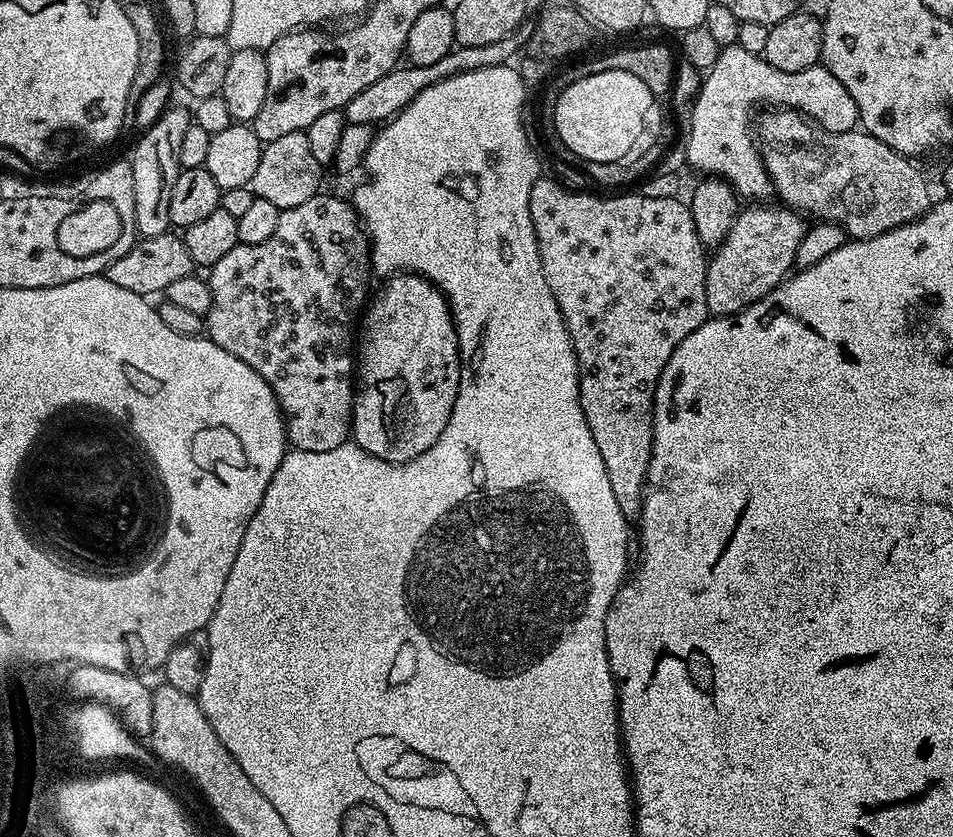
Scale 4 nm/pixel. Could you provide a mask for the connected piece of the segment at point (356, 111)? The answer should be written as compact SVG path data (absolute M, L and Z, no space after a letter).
M518 34L507 36L490 46L464 48L457 46L451 48L446 54L446 58L434 62L434 66L418 66L417 68L397 66L391 72L382 74L382 78L378 78L378 82L366 86L366 90L354 94L354 98L350 98L350 102L342 110L344 119L349 124L383 125L393 116L397 116L428 84L444 80L447 76L455 76L458 72L468 72L470 69L489 68L490 66L509 63L510 58L518 50L520 52L523 47L523 37L520 38L519 36Z

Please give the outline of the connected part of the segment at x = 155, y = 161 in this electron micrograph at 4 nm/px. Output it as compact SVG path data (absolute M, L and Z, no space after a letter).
M168 108L140 136L132 148L130 163L134 174L134 218L136 230L141 237L157 236L170 228L170 190L180 173L178 150L182 137L190 123L190 112L184 108Z

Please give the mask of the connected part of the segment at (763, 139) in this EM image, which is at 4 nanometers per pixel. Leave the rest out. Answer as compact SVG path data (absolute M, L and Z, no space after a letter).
M777 107L775 110L768 110L768 113L765 114L764 117L761 118L760 121L757 122L755 121L754 124L754 136L755 139L758 141L758 147L760 149L760 154L761 156L764 157L764 165L766 166L766 170L768 171L768 177L772 179L772 186L773 189L778 193L780 192L780 196L785 205L788 205L789 207L795 208L798 212L802 213L805 217L811 218L811 216L816 216L812 217L815 218L817 221L820 222L827 222L829 224L840 224L843 226L843 228L848 231L849 237L854 240L865 240L866 238L874 238L875 236L881 236L882 234L886 234L890 230L894 230L895 228L900 228L904 224L909 224L911 220L919 220L921 216L924 215L925 212L928 211L930 207L930 199L928 200L928 180L926 177L923 176L922 173L919 172L918 169L915 168L913 161L909 159L909 157L903 156L901 152L895 152L890 146L886 146L886 142L882 142L878 138L874 138L869 134L868 132L865 132L863 130L853 130L851 132L828 132L826 129L820 127L819 124L811 121L808 119L807 116L793 110L790 108L782 108L782 107Z

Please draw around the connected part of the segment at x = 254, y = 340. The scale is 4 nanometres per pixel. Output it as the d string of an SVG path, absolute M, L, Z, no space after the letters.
M317 194L302 202L302 206L283 209L278 230L266 242L236 244L230 254L212 265L206 276L212 291L212 305L206 317L208 339L234 354L234 358L242 358L270 386L284 413L287 443L297 452L334 450L334 446L349 443L354 399L354 325L369 299L368 234L347 199L324 195Z

